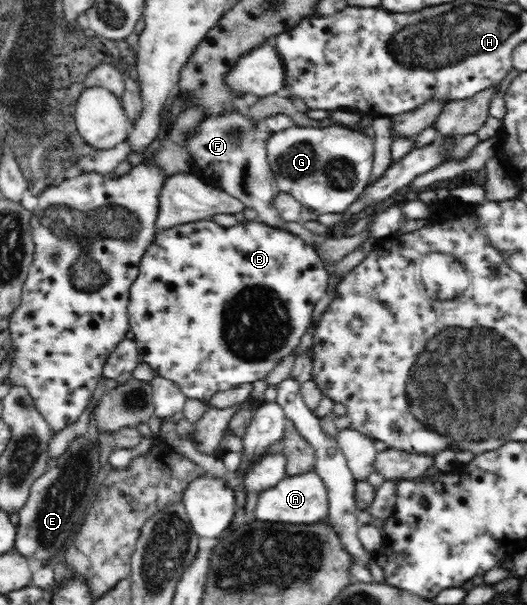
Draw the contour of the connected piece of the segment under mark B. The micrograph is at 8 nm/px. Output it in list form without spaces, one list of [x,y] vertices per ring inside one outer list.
[[[210,218],[179,224],[172,228],[163,229],[155,235],[155,242],[147,247],[146,254],[140,262],[140,276],[130,288],[130,324],[134,333],[133,340],[138,345],[141,362],[148,364],[155,372],[155,376],[166,378],[174,382],[188,399],[196,399],[209,404],[209,401],[218,392],[224,392],[238,385],[254,383],[265,380],[270,371],[280,364],[284,356],[288,356],[299,344],[307,328],[313,323],[313,312],[318,300],[326,295],[329,287],[329,273],[317,250],[304,243],[302,238],[290,231],[281,231],[271,227],[260,220],[247,221],[232,227],[223,227]]]

